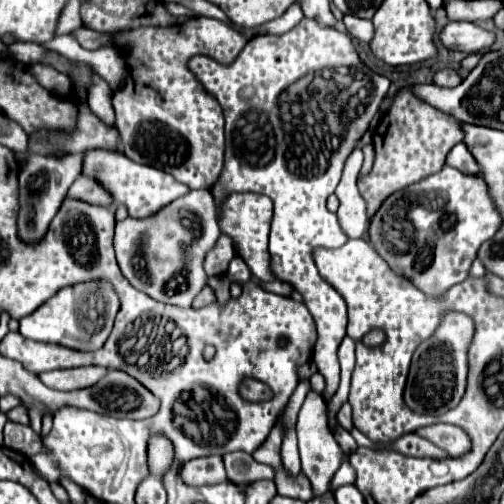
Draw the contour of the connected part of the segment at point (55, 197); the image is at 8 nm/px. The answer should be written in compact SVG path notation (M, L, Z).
M75 153L75 155L63 157L63 159L29 157L29 161L25 161L25 165L21 167L21 173L19 173L19 201L21 201L21 209L19 209L19 219L17 219L19 235L21 235L23 241L33 243L33 241L39 241L47 233L49 223L55 217L55 213L59 211L65 193L69 191L71 183L81 173L83 157L85 157L85 153Z

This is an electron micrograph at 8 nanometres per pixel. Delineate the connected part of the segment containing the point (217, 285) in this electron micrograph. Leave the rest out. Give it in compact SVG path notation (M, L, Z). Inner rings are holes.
M221 275L221 277L209 277L207 279L207 285L211 285L215 289L215 295L217 295L217 303L219 305L225 305L229 301L229 297L231 297L229 295L231 281L225 275Z

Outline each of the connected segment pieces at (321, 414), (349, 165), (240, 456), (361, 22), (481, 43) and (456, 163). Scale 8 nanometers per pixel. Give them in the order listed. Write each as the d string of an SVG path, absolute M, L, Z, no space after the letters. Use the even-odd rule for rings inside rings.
M309 391L305 401L303 401L303 407L297 415L297 439L298 450L301 453L301 467L303 467L303 473L307 475L311 483L314 495L319 496L323 493L327 493L331 489L331 479L335 475L335 471L339 469L341 461L343 461L343 449L339 447L339 443L335 441L333 433L329 431L327 427L327 403L325 399L315 393L315 391Z
M355 149L345 163L341 183L335 189L335 195L339 197L337 219L341 225L341 231L348 238L362 238L367 227L365 201L357 191L357 175L361 171L361 165L363 165L363 153L357 153Z
M235 451L223 455L227 479L233 483L251 483L259 479L273 479L274 469L269 465L257 463L249 453Z
M343 15L343 23L353 39L369 43L373 39L373 23L367 19L359 19L353 15Z
M469 21L447 23L439 33L439 41L447 49L463 51L463 53L479 53L483 49L489 49L493 45L493 39L495 39L493 33Z
M463 143L455 145L455 147L449 151L449 155L447 155L447 165L449 165L449 167L455 167L455 169L459 169L461 173L467 173L467 175L479 175L479 165L475 163L473 155L469 153L469 149L467 149Z

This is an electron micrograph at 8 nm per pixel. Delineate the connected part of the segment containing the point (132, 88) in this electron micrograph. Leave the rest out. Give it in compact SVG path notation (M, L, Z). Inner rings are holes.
M193 17L171 27L141 27L121 33L117 37L117 49L125 59L127 75L125 83L113 91L111 103L115 109L115 127L121 137L123 155L127 155L131 161L151 165L173 175L189 189L213 189L223 169L223 111L217 99L207 93L199 79L187 69L187 63L195 55L211 57L223 65L231 63L245 47L245 43L247 39L241 33L211 17Z

